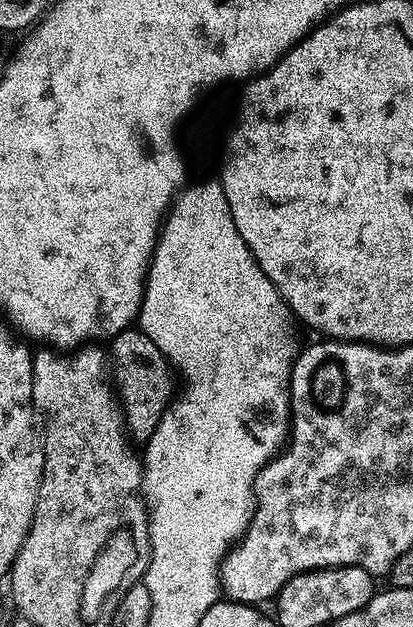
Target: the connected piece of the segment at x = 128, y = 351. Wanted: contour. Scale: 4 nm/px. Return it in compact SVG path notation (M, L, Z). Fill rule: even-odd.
M137 326L123 329L118 336L108 341L107 360L111 365L111 384L115 389L115 400L128 435L132 439L134 436L138 442L149 440L175 394L175 378L169 361L161 353L159 346L155 346L155 342L151 342L151 338L147 338L147 334Z

